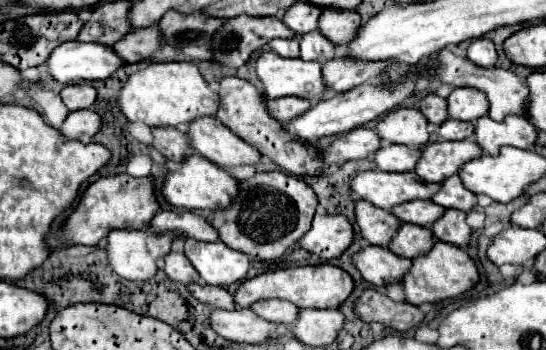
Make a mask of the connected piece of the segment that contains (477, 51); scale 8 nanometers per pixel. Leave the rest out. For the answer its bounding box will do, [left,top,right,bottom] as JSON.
[467,38,497,68]

